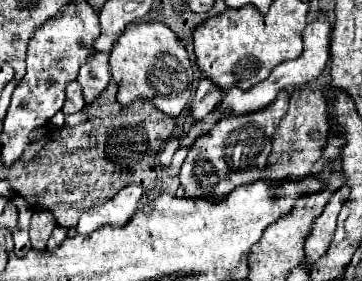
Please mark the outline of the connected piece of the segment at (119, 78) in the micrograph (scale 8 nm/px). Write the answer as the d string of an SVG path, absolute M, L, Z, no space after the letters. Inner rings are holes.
M161 22L129 24L109 54L109 66L119 86L117 102L121 106L129 106L135 100L149 100L157 110L179 116L191 98L193 68L189 54L179 36Z

